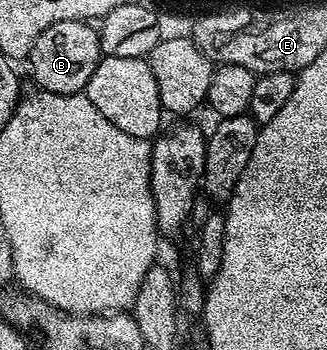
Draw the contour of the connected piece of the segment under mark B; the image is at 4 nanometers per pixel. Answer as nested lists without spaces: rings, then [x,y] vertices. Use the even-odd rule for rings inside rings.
[[[85,20],[53,22],[37,38],[31,47],[29,65],[40,89],[53,96],[73,96],[86,89],[93,70],[97,70],[101,59],[99,34],[86,25]]]

